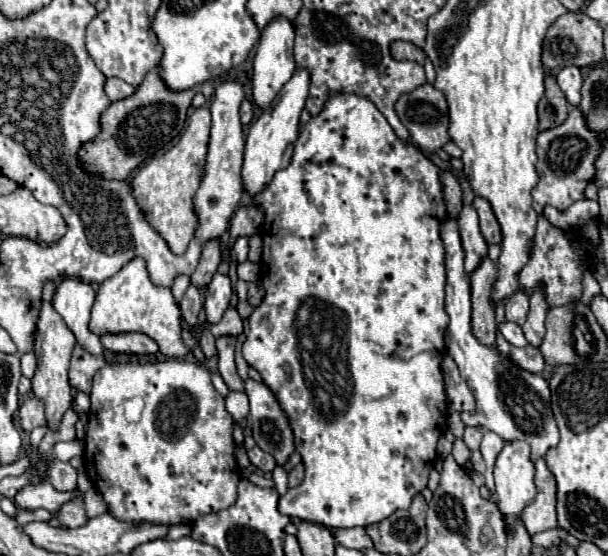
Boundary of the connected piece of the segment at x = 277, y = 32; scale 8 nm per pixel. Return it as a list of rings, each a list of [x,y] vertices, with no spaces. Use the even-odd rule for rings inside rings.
[[[277,17],[261,33],[261,39],[257,45],[257,55],[253,59],[253,79],[251,79],[253,101],[261,111],[271,107],[271,99],[275,99],[275,95],[279,93],[279,87],[283,87],[283,83],[287,83],[287,79],[291,79],[291,75],[295,73],[293,37],[295,37],[295,31],[285,17]]]

